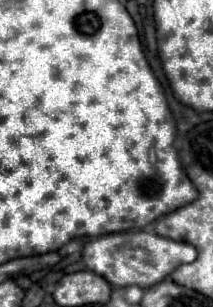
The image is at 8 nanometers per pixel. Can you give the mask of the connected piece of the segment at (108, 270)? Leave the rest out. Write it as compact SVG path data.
M120 232L90 240L82 250L84 264L102 274L112 286L140 286L150 288L172 274L180 264L196 260L196 248L186 242L176 242L150 232Z

